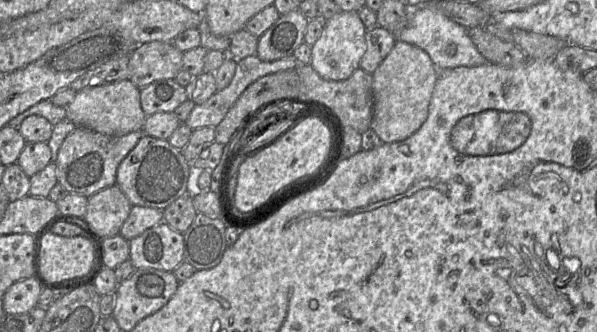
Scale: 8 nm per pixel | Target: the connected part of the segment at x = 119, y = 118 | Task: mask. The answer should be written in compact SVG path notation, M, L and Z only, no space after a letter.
M130 80L84 88L76 93L73 102L65 109L66 119L77 127L113 137L140 131L146 121L146 115L141 108L140 89Z

